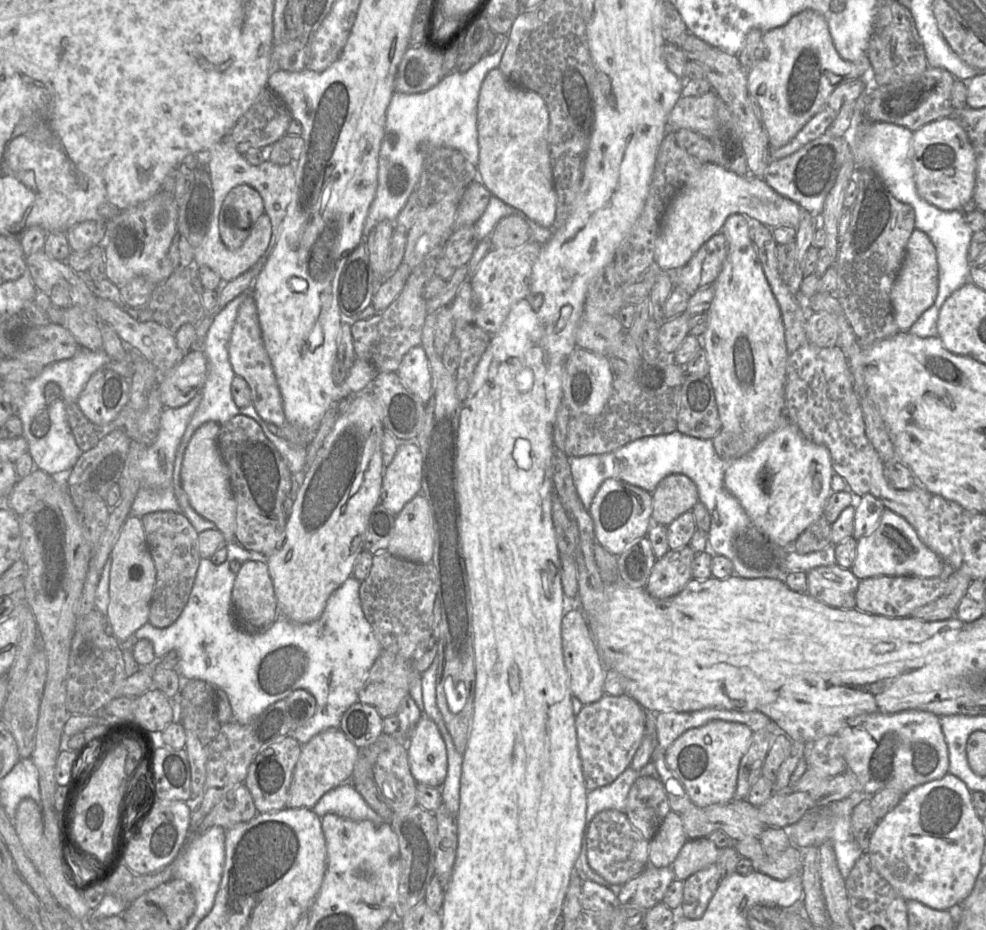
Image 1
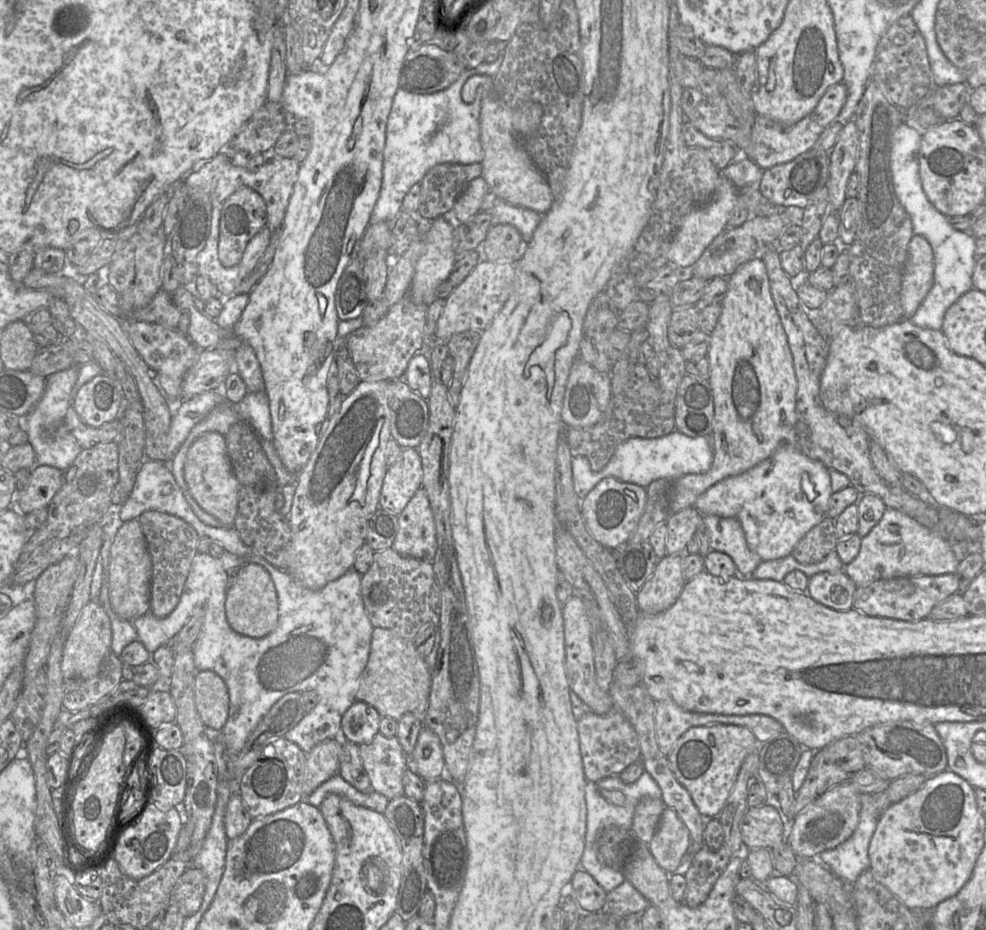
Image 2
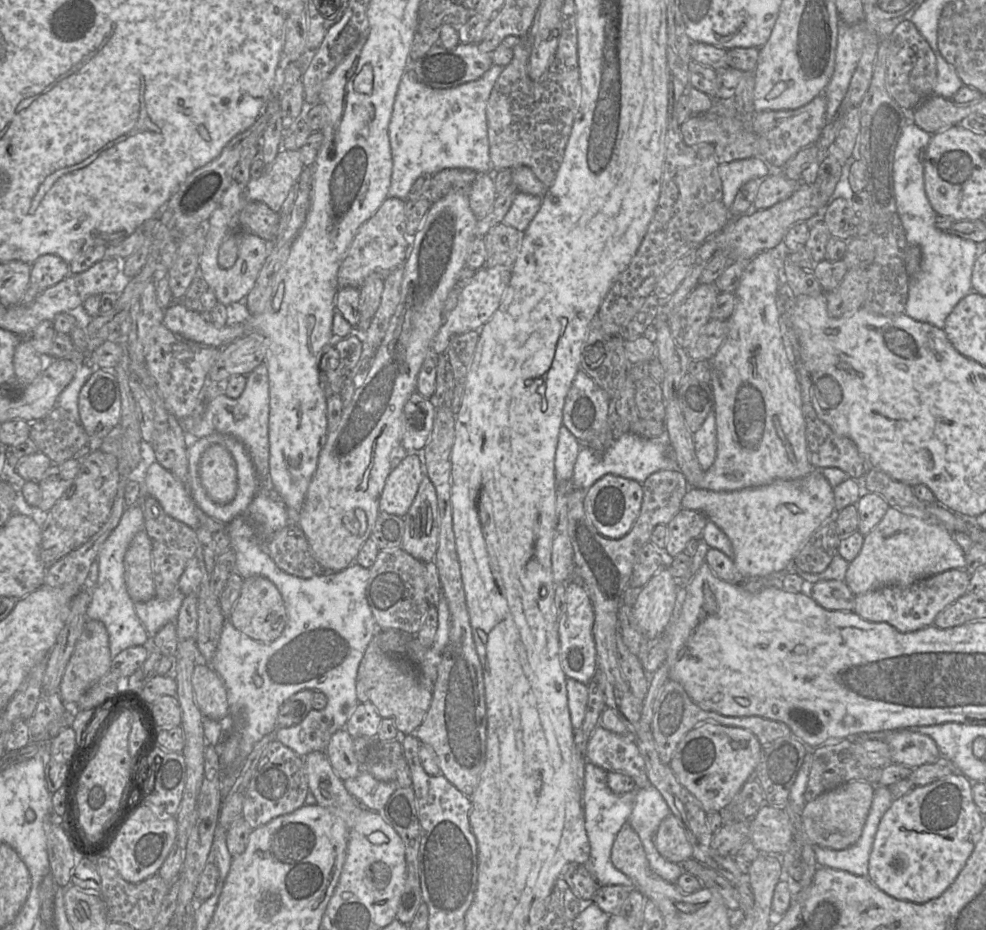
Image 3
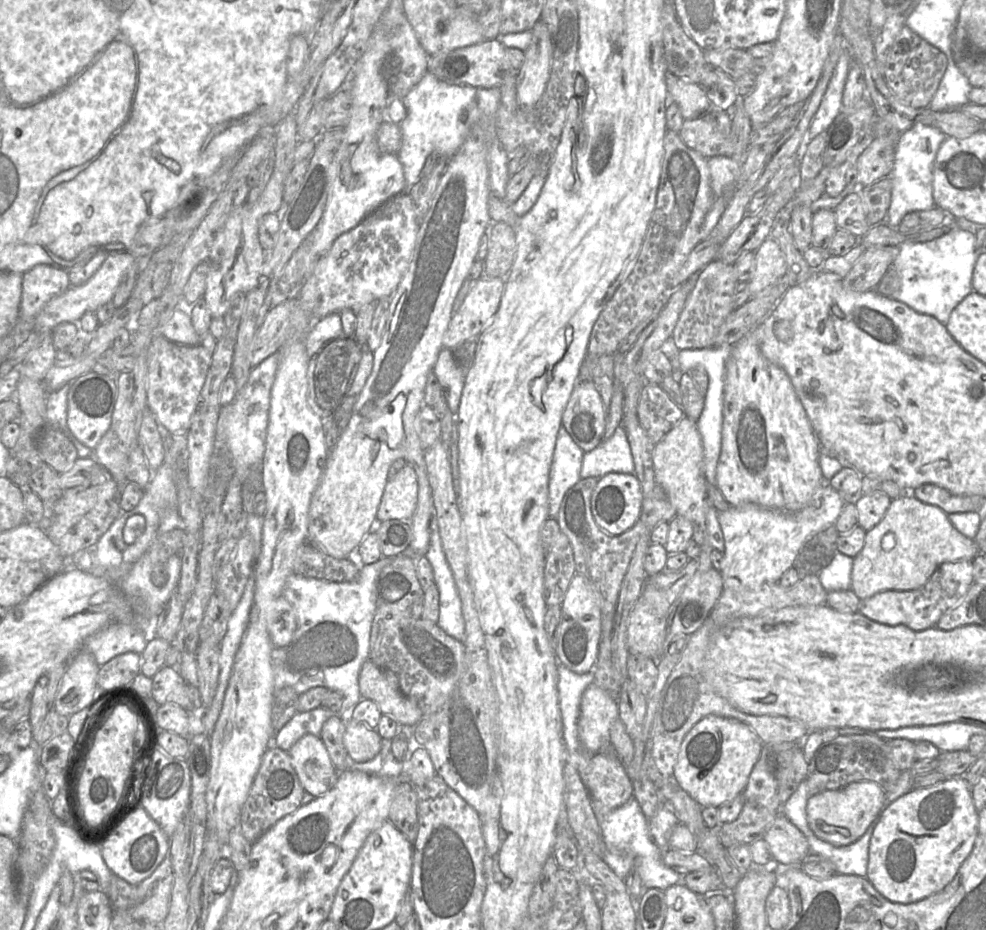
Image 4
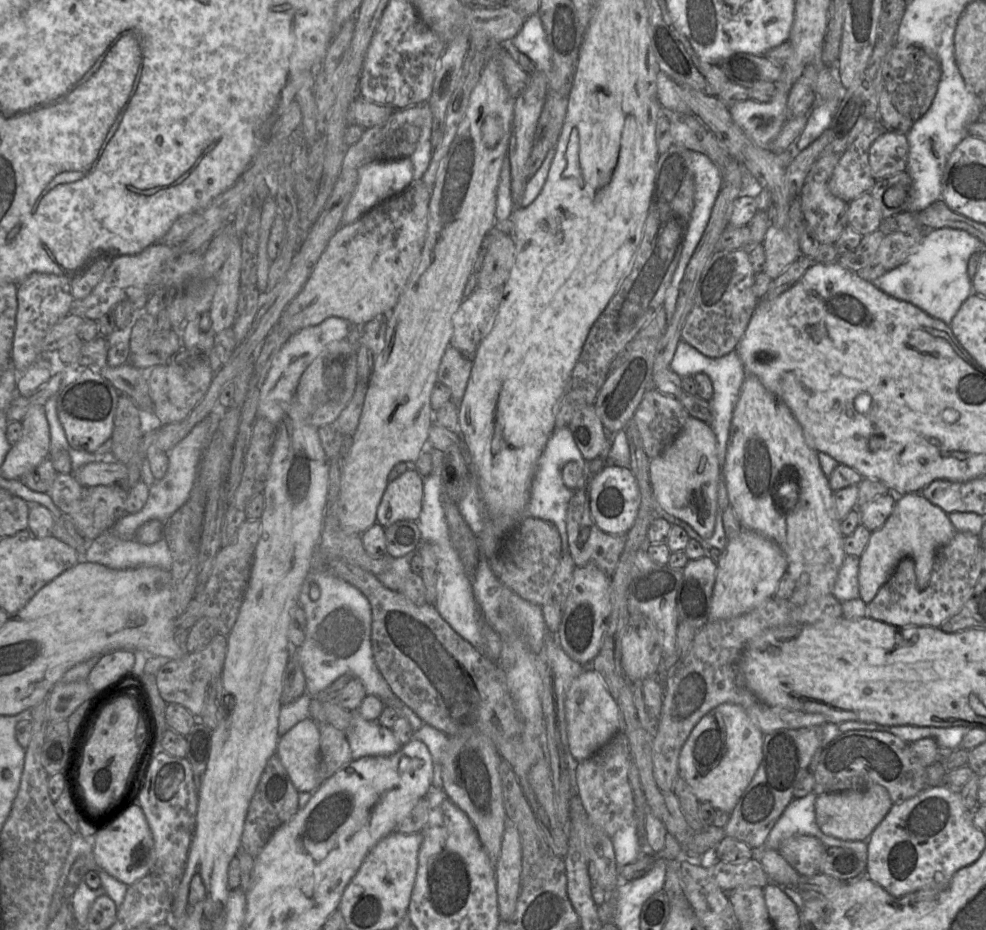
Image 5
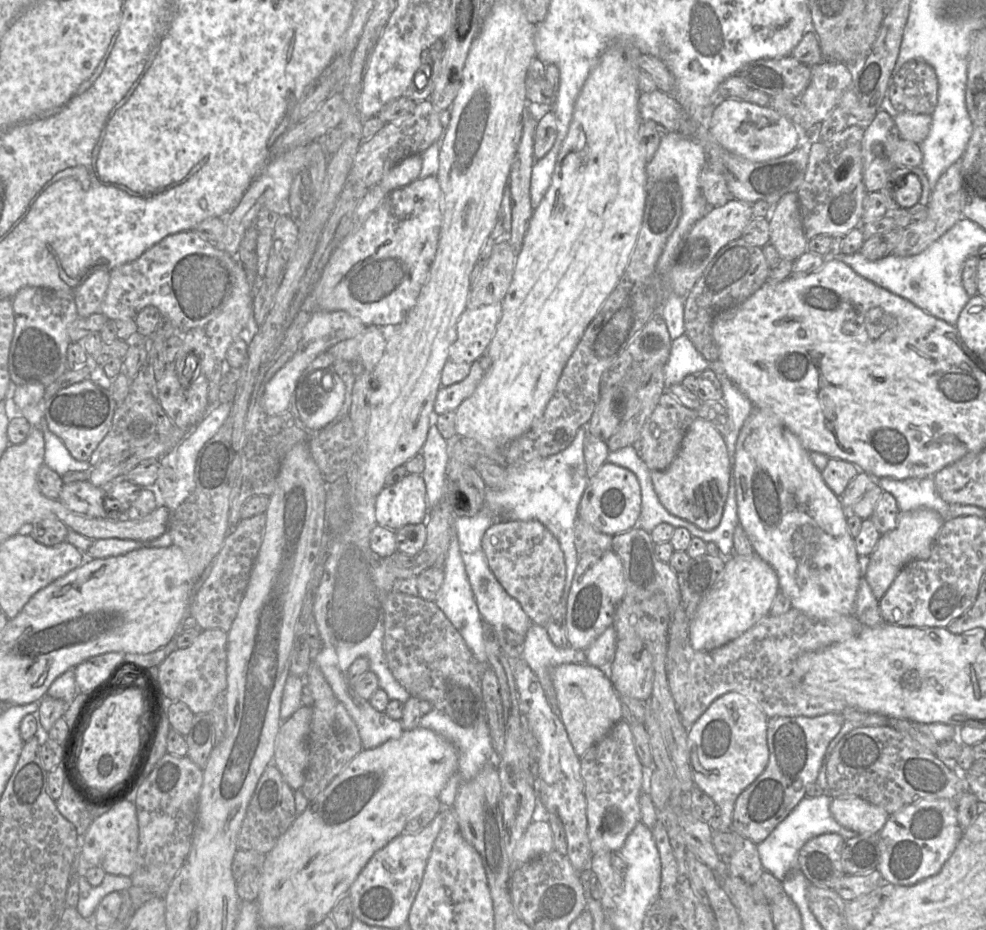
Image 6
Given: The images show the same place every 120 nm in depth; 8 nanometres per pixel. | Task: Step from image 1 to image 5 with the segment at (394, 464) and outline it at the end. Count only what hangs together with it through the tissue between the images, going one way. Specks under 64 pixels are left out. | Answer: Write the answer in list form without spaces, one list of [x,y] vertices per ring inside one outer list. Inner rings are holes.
[[[410,466],[398,479],[388,483],[377,509],[377,523],[386,528],[398,521],[417,520],[423,495],[423,477]]]

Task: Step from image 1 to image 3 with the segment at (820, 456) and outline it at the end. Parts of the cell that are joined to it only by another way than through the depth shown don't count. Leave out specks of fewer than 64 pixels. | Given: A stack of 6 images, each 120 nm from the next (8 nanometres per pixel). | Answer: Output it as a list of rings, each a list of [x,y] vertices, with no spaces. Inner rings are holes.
[[[820,469],[797,480],[775,480],[759,487],[715,492],[689,487],[682,508],[700,512],[715,523],[732,543],[733,562],[739,578],[765,577],[783,571],[807,543],[811,535],[836,513],[833,488]]]

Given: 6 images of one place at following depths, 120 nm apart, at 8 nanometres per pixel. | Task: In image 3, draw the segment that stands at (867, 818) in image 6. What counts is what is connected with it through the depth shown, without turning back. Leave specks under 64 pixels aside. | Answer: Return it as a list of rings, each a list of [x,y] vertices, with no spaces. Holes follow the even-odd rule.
[[[850,781],[806,802],[800,811],[806,843],[832,850],[846,849],[856,843],[868,816],[874,790],[875,785],[868,782]]]

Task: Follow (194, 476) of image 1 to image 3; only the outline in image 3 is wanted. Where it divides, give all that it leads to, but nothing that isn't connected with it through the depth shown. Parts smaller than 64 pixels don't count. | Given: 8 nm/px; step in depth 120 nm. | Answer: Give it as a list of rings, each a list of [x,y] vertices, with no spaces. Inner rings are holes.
[[[213,444],[202,454],[199,462],[199,476],[207,496],[220,505],[230,503],[237,490],[235,462],[220,444]]]

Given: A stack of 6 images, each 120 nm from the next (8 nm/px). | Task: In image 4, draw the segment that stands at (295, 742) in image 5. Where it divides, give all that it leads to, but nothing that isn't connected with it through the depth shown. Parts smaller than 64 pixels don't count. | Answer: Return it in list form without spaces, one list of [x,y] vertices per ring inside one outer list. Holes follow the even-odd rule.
[[[305,734],[289,749],[288,754],[306,792],[318,797],[334,787],[339,771],[320,737]]]

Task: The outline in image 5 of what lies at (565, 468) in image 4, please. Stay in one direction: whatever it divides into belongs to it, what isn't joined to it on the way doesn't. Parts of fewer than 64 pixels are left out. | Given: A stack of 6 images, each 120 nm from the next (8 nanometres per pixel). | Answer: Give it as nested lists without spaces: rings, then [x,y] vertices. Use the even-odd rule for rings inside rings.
[[[568,427],[555,429],[539,458],[531,483],[529,502],[524,512],[526,516],[547,520],[555,524],[561,537],[561,548],[564,553],[569,552],[566,511],[568,503],[576,491],[568,488],[562,479],[562,468],[569,461],[576,461],[584,471],[584,475],[587,475],[588,462],[577,447],[572,432]]]

